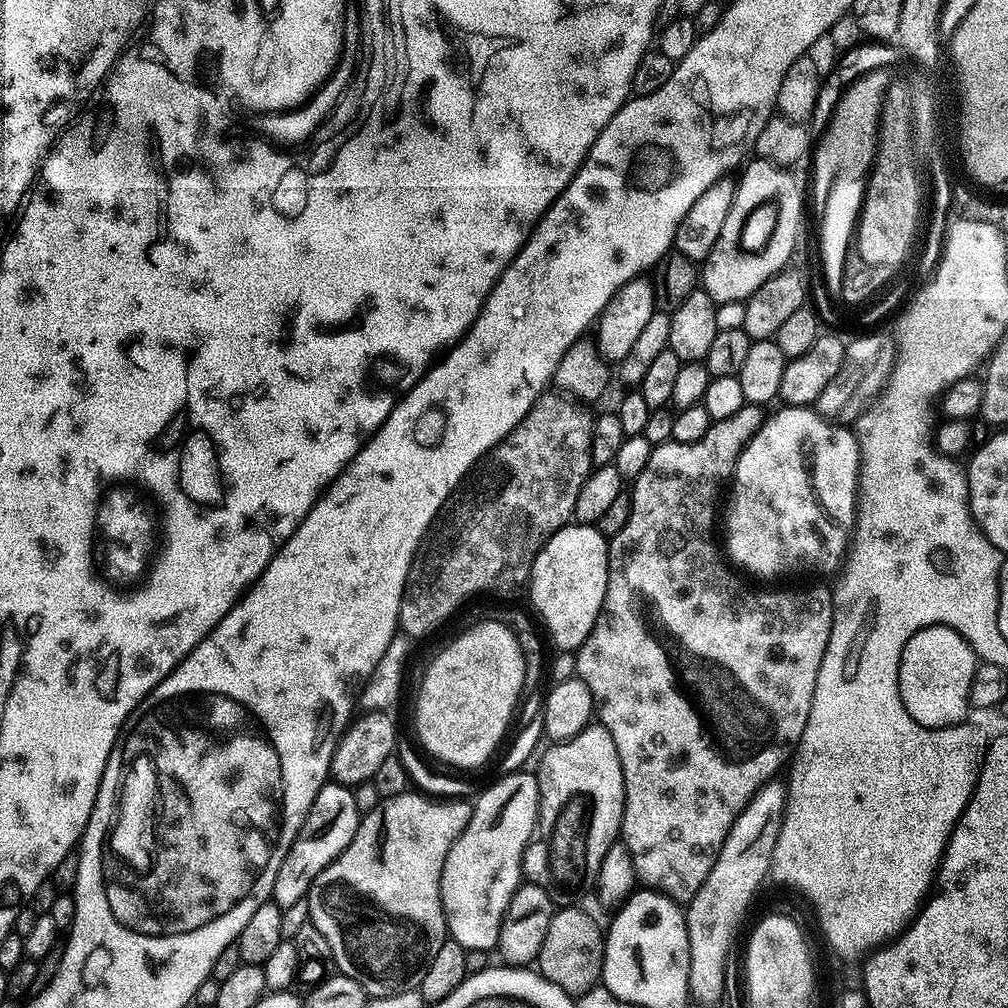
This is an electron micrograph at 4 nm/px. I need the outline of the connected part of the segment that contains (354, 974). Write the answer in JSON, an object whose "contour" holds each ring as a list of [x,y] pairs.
{"contour":[[[409,790],[397,796],[385,796],[381,799],[380,804],[361,815],[358,830],[354,834],[354,838],[350,838],[350,846],[346,846],[346,850],[342,850],[342,854],[338,854],[338,858],[334,862],[330,862],[330,866],[326,866],[326,870],[322,870],[322,874],[318,874],[318,878],[314,878],[306,897],[309,921],[314,926],[318,926],[322,938],[326,938],[326,942],[330,945],[335,971],[341,976],[354,978],[354,982],[361,984],[369,997],[402,994],[419,989],[426,970],[430,970],[430,962],[434,962],[438,950],[442,950],[444,943],[450,939],[440,897],[442,866],[446,862],[446,854],[450,850],[450,846],[454,846],[458,834],[462,834],[462,830],[466,830],[466,822],[470,822],[471,813],[472,804],[464,798],[433,798],[416,790]]]}

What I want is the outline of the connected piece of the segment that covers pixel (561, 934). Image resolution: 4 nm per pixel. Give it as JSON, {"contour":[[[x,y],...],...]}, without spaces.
{"contour":[[[557,907],[550,918],[550,926],[546,926],[546,939],[542,942],[542,950],[536,955],[535,967],[541,976],[554,982],[554,986],[561,988],[567,996],[579,998],[601,983],[604,975],[604,937],[602,928],[599,928],[582,909]]]}

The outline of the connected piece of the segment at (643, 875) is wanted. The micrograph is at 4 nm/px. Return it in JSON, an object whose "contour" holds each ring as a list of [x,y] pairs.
{"contour":[[[745,402],[738,414],[730,414],[730,418],[712,423],[710,430],[706,430],[698,442],[687,444],[671,439],[667,444],[653,447],[650,462],[646,462],[646,470],[642,470],[630,488],[630,518],[626,518],[626,526],[622,526],[622,530],[618,530],[618,534],[608,540],[608,581],[604,609],[594,622],[594,630],[590,630],[586,642],[575,649],[576,676],[586,682],[592,695],[595,715],[599,723],[610,730],[610,738],[614,738],[614,746],[618,750],[624,779],[624,820],[620,823],[620,831],[622,842],[634,858],[636,879],[645,889],[659,890],[681,906],[687,905],[694,894],[698,894],[698,886],[706,882],[706,874],[710,874],[722,850],[722,842],[730,834],[730,826],[734,826],[738,814],[742,814],[758,789],[767,780],[773,779],[784,763],[789,763],[788,755],[792,756],[797,751],[810,718],[818,670],[830,642],[834,596],[829,589],[828,592],[824,588],[812,588],[809,592],[751,592],[739,580],[741,577],[725,563],[718,548],[716,553],[715,546],[704,537],[704,528],[718,520],[716,499],[720,496],[720,487],[724,480],[726,484],[733,479],[742,450],[752,435],[762,427],[765,419],[766,412],[761,405]]]}

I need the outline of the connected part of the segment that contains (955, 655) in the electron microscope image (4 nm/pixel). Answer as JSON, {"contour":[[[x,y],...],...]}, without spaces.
{"contour":[[[941,624],[916,631],[903,647],[899,660],[899,697],[906,712],[924,728],[953,727],[970,713],[970,690],[978,658],[964,636]]]}

